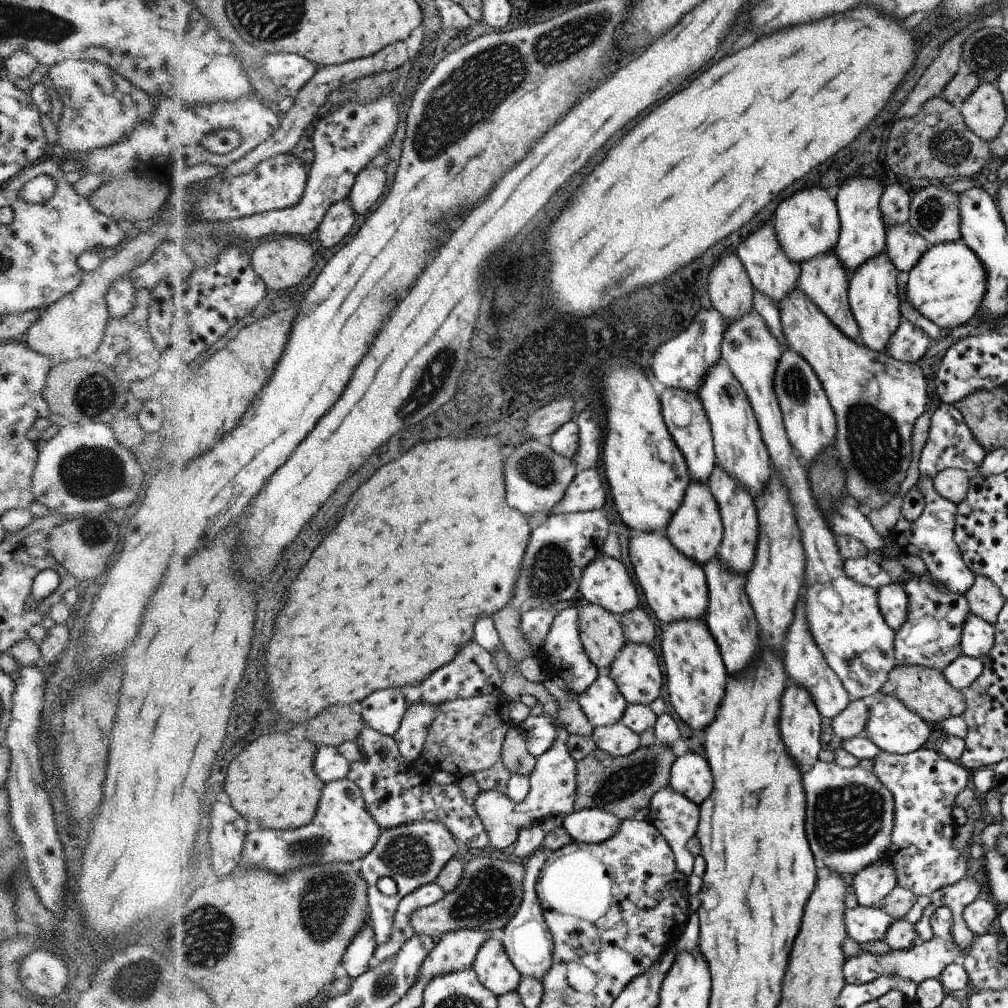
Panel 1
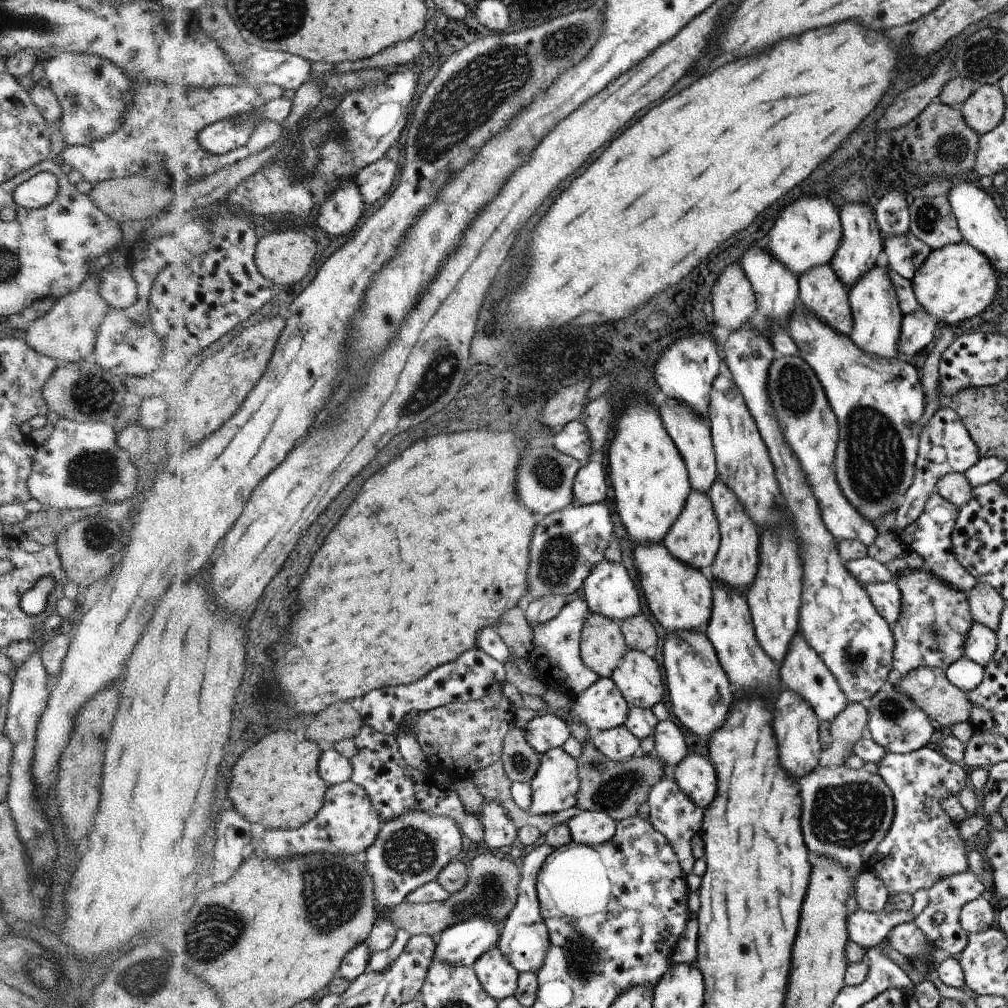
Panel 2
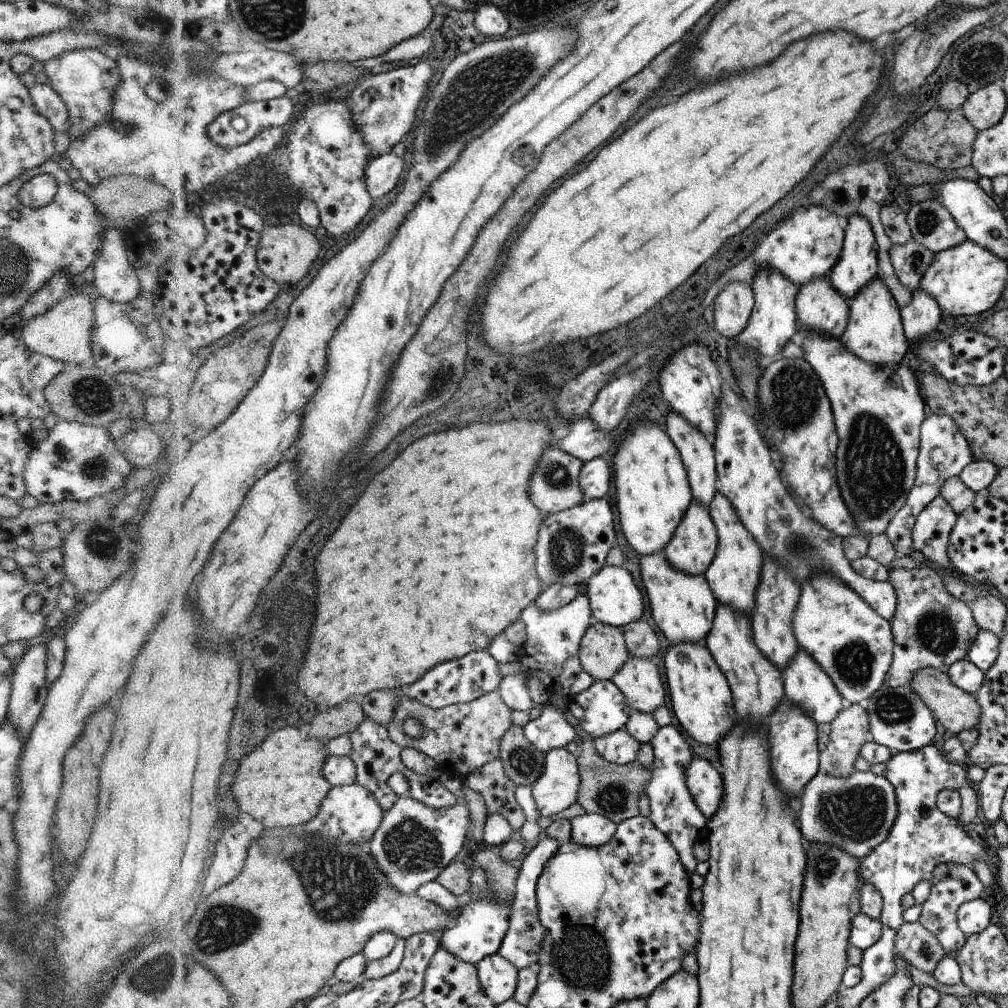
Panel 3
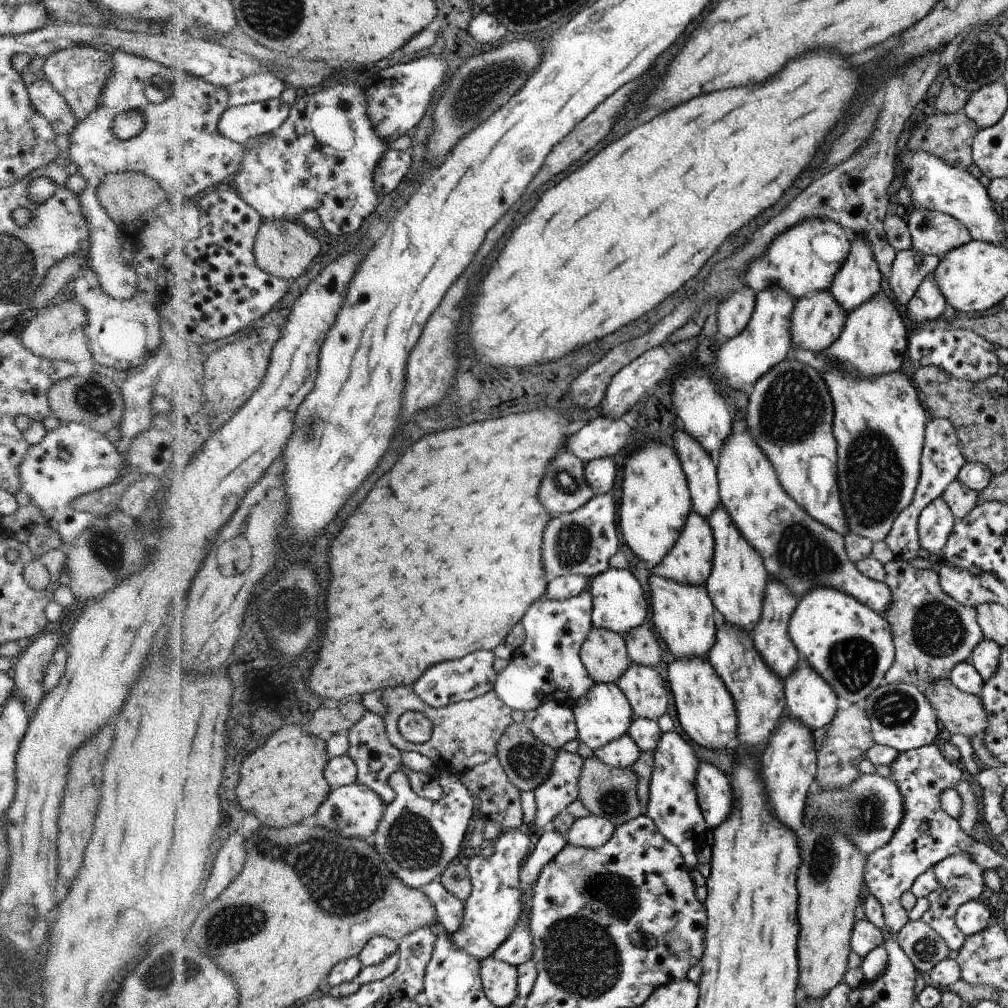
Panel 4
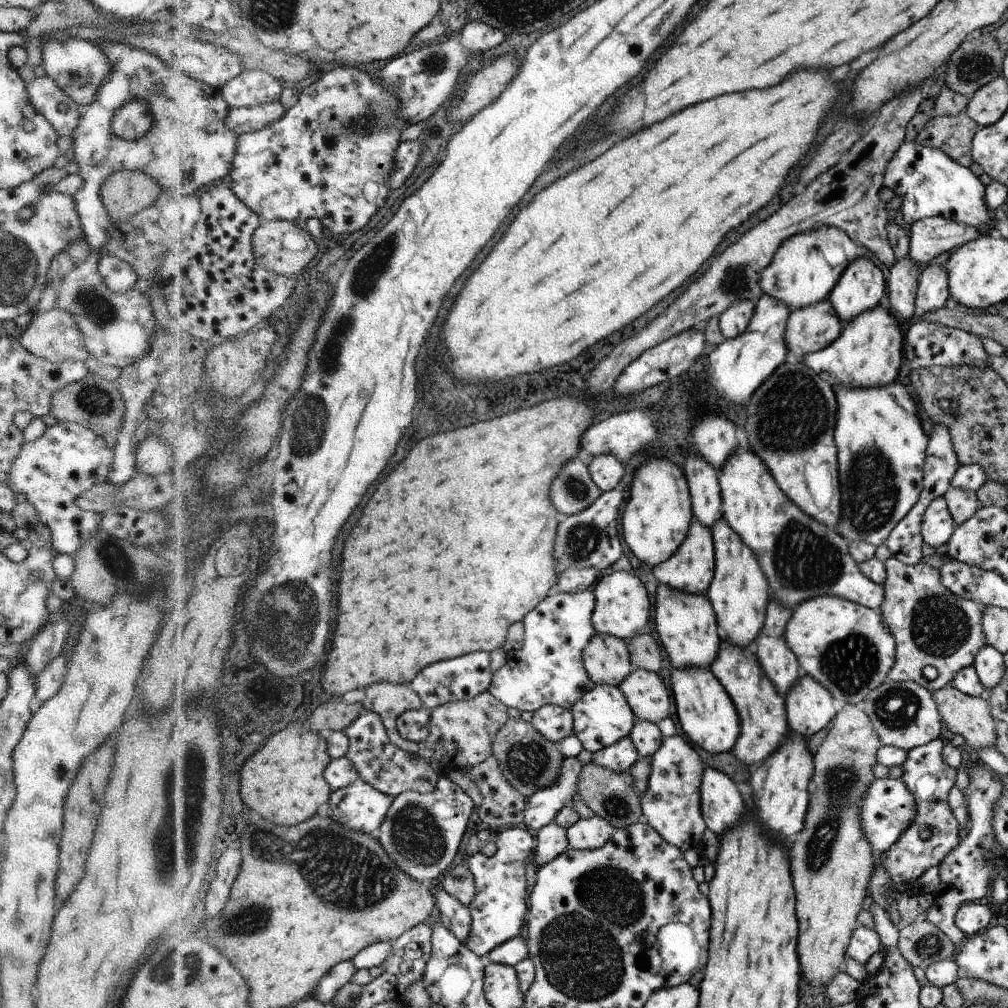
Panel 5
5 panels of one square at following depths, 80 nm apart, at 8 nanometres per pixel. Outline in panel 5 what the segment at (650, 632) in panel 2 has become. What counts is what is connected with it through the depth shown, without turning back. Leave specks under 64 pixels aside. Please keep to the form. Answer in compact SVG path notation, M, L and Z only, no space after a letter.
M642 630L627 642L633 668L658 673L662 664L662 654L656 638L650 635L649 630Z

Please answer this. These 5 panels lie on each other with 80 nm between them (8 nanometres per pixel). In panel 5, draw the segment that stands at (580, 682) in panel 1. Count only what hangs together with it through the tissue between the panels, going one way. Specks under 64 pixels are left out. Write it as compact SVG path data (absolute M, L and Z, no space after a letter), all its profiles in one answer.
M589 588L577 593L553 591L523 618L525 635L522 648L508 655L507 663L493 673L489 690L507 707L534 712L544 705L558 705L571 710L595 683L587 676L583 650L596 628L593 613L597 597Z

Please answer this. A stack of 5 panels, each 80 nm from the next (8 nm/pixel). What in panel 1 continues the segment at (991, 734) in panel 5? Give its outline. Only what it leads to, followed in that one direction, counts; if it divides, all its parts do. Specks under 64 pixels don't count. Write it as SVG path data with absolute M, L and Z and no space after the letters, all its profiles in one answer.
M897 665L889 674L889 680L882 686L880 693L900 699L911 711L920 715L926 722L938 724L951 716L961 716L967 706L964 692L954 688L947 681L943 671L920 665Z

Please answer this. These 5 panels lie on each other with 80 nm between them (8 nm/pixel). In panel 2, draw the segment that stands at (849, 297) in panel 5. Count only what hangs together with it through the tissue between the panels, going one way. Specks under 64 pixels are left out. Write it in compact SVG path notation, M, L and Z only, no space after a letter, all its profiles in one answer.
M863 202L844 203L840 208L841 225L844 227L844 236L840 245L829 262L837 272L843 283L852 286L877 264L877 259L883 256L885 235L879 228L874 206Z

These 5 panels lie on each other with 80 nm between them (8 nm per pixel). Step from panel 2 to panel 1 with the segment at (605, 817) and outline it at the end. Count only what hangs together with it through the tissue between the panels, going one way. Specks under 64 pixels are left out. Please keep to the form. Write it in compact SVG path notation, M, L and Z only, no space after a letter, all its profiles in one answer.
M603 808L574 810L563 819L563 827L574 841L601 843L612 838L621 828L622 819Z

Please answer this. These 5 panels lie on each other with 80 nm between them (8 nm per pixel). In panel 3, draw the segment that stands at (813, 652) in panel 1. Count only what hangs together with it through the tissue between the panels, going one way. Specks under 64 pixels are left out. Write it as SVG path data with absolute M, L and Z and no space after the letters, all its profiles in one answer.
M799 646L798 653L790 662L790 665L786 666L786 669L782 670L781 673L784 678L786 698L818 724L821 722L831 723L844 708L843 696L834 686L831 676L828 676L819 662L816 662L816 659L801 646Z

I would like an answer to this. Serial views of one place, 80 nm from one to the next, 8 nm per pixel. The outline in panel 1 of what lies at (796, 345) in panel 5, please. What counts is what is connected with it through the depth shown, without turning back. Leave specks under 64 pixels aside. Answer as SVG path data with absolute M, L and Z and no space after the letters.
M836 248L832 249L829 253L821 254L820 257L812 257L809 261L804 261L800 264L801 276L797 282L797 286L817 303L818 308L841 331L851 340L858 342L861 337L861 329L858 326L857 319L854 318L852 307L848 306L849 282L846 282L846 268L835 250Z

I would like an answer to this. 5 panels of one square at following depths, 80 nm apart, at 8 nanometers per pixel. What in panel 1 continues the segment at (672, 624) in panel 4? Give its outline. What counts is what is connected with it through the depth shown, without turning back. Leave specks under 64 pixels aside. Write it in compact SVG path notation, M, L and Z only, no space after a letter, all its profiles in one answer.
M632 531L629 538L629 556L634 576L638 579L642 594L654 616L668 623L682 619L704 619L709 606L709 587L704 566L682 554L664 531Z

